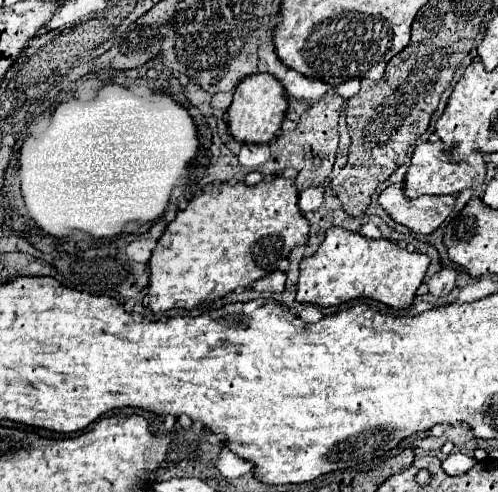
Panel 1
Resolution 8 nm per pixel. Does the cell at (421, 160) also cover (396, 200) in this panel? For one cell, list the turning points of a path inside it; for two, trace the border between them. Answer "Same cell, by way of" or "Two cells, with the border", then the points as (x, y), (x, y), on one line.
Two cells, with the border (403, 183), (404, 195), (406, 195), (406, 197), (409, 197), (410, 199), (417, 199), (418, 197), (424, 195), (456, 196)

